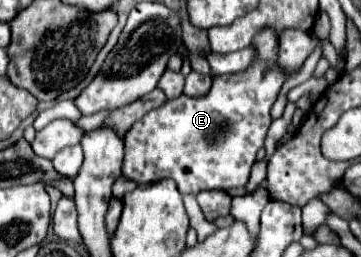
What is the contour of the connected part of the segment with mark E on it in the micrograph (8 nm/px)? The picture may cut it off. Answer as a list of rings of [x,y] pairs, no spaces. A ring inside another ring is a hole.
[[[267,29],[255,35],[253,45],[257,47],[259,57],[247,71],[215,77],[209,93],[203,97],[181,95],[177,99],[169,99],[163,107],[149,111],[127,131],[123,177],[133,179],[137,185],[155,183],[167,177],[177,183],[181,193],[199,193],[203,189],[233,189],[243,187],[249,181],[251,165],[257,159],[257,151],[263,147],[265,133],[271,125],[269,109],[275,103],[281,85],[285,83],[285,75],[275,63],[279,43],[273,31]]]

